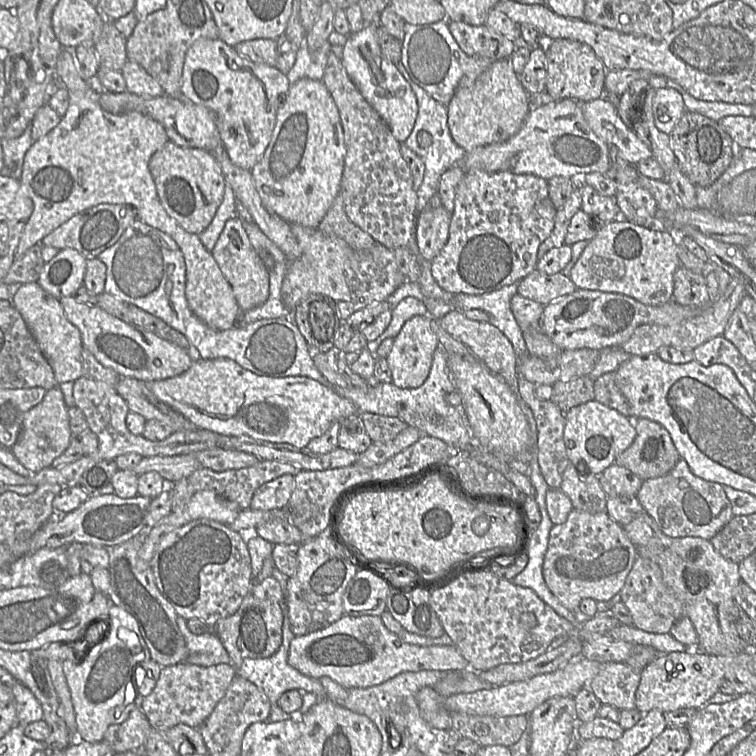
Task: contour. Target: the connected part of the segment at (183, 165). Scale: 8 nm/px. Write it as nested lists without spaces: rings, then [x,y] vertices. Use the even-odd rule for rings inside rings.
[[[168,141],[149,162],[159,200],[167,214],[187,232],[201,234],[219,208],[226,180],[213,154],[204,149],[178,146]]]

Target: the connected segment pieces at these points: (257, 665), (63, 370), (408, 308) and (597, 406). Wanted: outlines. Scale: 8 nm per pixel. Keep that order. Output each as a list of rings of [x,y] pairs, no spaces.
[[[283,604],[284,622],[282,627],[282,644],[279,649],[268,658],[245,659],[242,664],[236,668],[236,674],[249,680],[258,686],[267,695],[271,702],[271,706],[278,707],[278,699],[288,690],[298,690],[302,692],[303,704],[300,713],[307,713],[320,698],[325,698],[325,690],[319,679],[311,678],[303,675],[298,670],[288,664],[289,646],[295,635],[290,629],[290,622]]]
[[[29,282],[18,287],[11,298],[11,302],[22,315],[41,352],[51,365],[57,383],[74,382],[83,376],[81,333],[66,318],[59,299],[44,290],[38,282]]]
[[[406,297],[401,300],[396,306],[391,308],[392,320],[386,330],[375,340],[368,342],[366,348],[369,352],[375,355],[379,345],[388,338],[395,338],[401,328],[410,318],[414,316],[428,315],[428,309],[424,302],[415,297]]]
[[[595,400],[578,405],[565,413],[564,443],[569,462],[576,466],[579,462],[585,462],[588,474],[580,474],[581,479],[585,476],[600,475],[606,468],[615,463],[616,458],[625,451],[635,440],[636,429],[634,419],[627,418],[618,411],[603,405]]]

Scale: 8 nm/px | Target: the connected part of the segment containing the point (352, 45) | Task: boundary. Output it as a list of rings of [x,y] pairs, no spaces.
[[[379,19],[366,23],[361,31],[348,35],[341,60],[360,93],[388,125],[395,139],[403,143],[415,125],[417,98],[396,65],[383,54],[377,40],[378,27]]]

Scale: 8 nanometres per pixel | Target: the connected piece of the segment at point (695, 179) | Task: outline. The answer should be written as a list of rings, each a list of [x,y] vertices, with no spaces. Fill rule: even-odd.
[[[688,110],[670,133],[670,144],[680,170],[696,187],[713,184],[730,166],[736,153],[733,140],[718,122]]]

